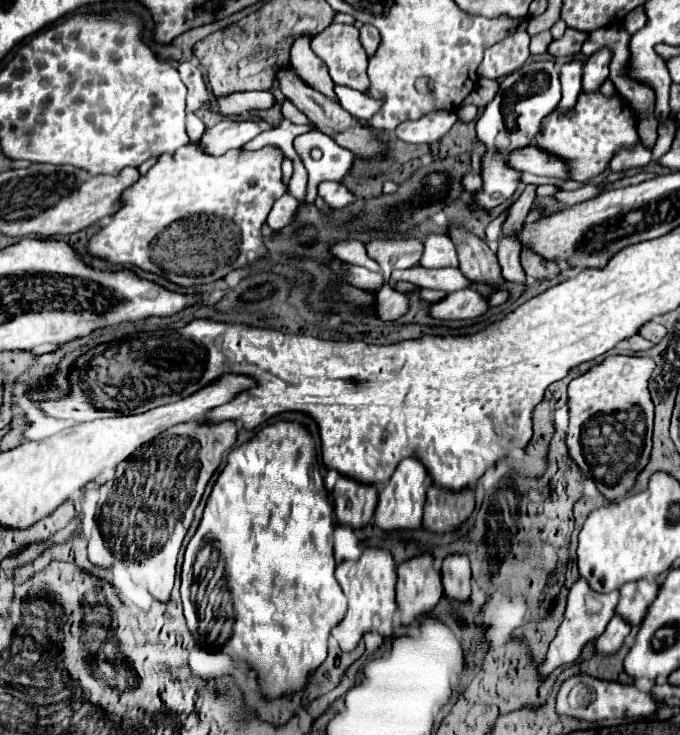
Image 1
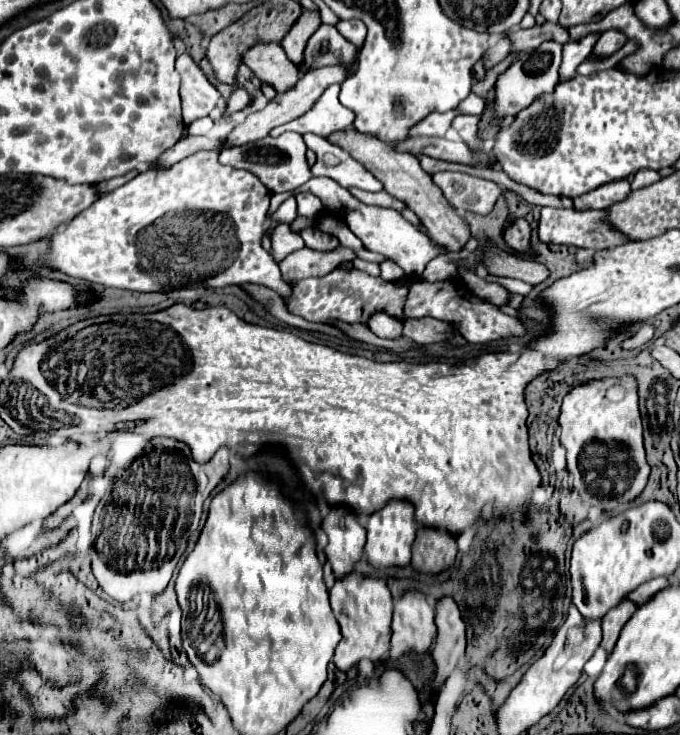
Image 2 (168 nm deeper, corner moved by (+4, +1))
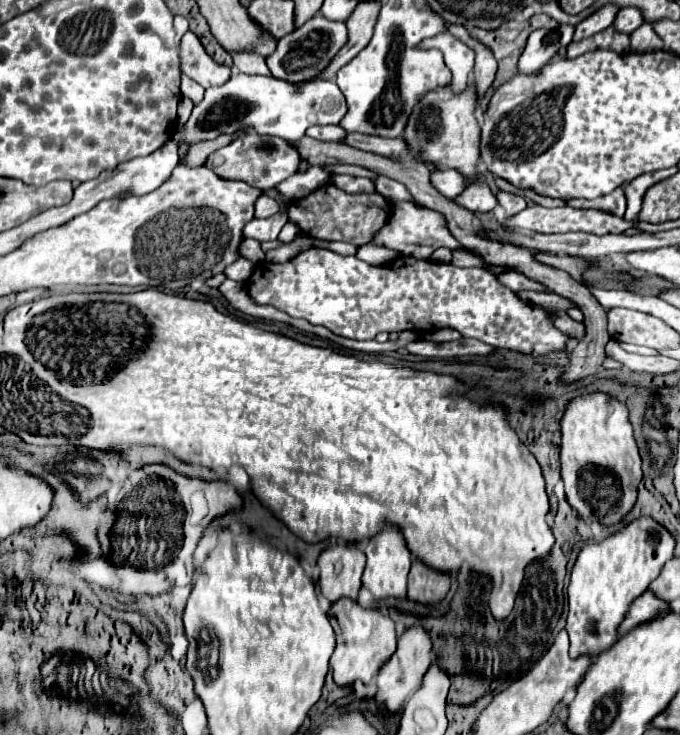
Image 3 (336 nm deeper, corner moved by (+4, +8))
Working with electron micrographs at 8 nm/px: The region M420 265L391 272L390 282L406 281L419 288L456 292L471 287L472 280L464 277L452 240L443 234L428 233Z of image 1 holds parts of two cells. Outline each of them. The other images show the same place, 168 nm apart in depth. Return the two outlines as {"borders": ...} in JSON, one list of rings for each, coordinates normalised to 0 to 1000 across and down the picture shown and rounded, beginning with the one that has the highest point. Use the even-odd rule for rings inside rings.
{"borders":[[[[629,317],[618,362],[624,365],[672,365],[674,347],[665,327],[651,318]]],[[[624,365],[585,366],[575,370],[574,384],[597,382],[610,386],[616,392],[634,392],[654,395],[657,399],[671,397],[681,392],[693,390],[694,381],[682,377],[676,365]]]]}

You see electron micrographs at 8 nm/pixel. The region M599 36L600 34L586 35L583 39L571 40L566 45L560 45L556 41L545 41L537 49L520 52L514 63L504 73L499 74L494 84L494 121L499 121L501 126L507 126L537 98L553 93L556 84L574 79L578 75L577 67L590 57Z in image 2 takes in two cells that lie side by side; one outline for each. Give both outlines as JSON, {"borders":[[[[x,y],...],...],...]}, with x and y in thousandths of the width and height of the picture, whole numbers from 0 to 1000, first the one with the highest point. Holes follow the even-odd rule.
{"borders":[[[[882,46],[862,48],[851,56],[837,56],[826,61],[826,84],[822,93],[822,110],[837,110],[844,107],[849,99],[849,91],[868,78],[869,68]]],[[[801,56],[790,67],[765,71],[756,86],[741,99],[734,101],[726,114],[726,165],[734,165],[737,171],[746,171],[763,152],[775,148],[790,133],[813,127],[818,114],[824,113],[821,97],[825,84],[826,61],[818,56]]]]}

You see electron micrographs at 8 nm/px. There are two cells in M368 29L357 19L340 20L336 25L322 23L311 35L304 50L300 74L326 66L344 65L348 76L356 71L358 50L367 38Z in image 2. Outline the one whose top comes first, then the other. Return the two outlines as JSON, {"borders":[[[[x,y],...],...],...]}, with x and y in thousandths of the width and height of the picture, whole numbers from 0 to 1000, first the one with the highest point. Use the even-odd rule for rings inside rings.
{"borders":[[[[525,26],[500,27],[494,33],[496,39],[519,59],[526,67],[532,65],[540,52],[541,39],[534,29]]],[[[474,31],[454,52],[447,68],[447,87],[438,95],[444,102],[459,94],[506,88],[515,103],[524,97],[526,68],[504,50],[494,34]]]]}

